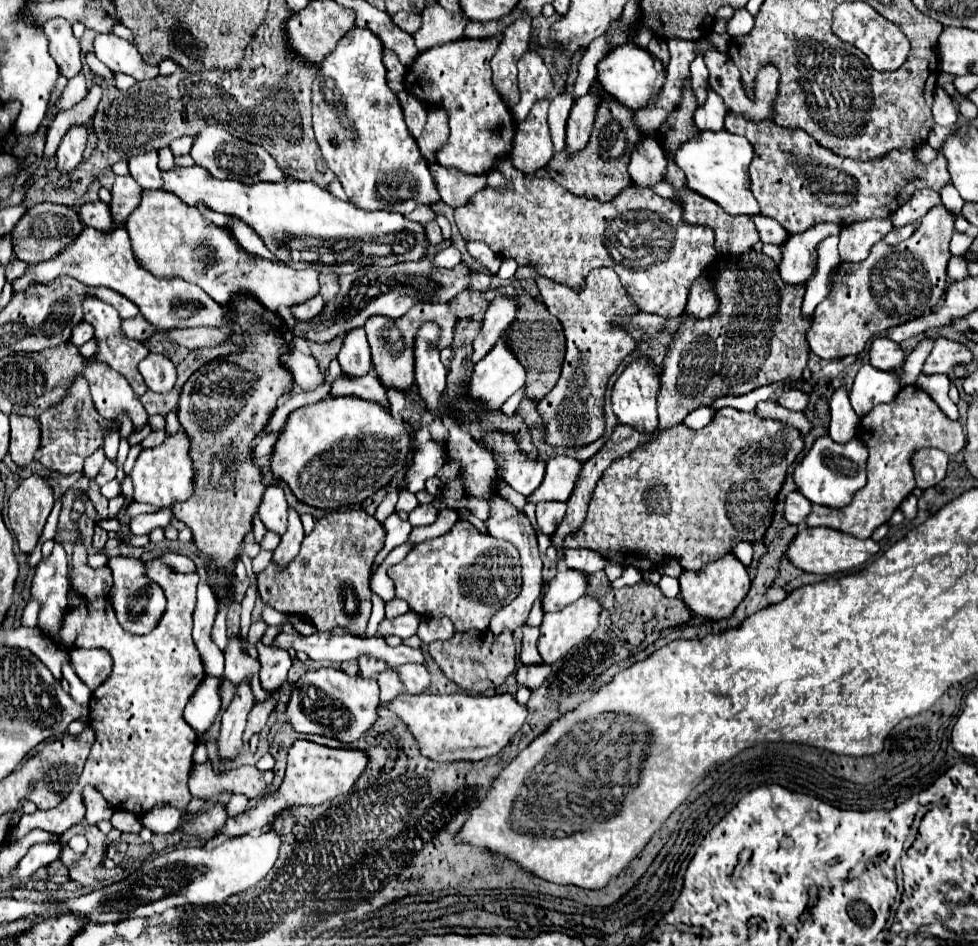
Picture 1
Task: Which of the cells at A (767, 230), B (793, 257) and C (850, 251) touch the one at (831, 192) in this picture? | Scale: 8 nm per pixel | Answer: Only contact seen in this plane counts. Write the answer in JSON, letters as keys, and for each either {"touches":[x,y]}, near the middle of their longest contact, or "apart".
{"A":{"touches":[775,220]},"B":{"touches":[814,225]},"C":{"touches":[866,219]}}

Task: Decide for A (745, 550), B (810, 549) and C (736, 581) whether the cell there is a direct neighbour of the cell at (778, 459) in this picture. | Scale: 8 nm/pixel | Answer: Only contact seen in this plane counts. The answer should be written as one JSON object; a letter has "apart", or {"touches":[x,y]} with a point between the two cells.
{"A":{"touches":[739,541]},"B":"apart","C":{"touches":[707,563]}}

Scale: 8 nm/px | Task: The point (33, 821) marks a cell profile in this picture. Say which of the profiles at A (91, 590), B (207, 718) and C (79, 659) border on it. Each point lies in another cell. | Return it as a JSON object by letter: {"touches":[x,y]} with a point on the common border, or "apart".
{"A":{"touches":[94,598]},"B":{"touches":[186,704]},"C":{"touches":[105,652]}}

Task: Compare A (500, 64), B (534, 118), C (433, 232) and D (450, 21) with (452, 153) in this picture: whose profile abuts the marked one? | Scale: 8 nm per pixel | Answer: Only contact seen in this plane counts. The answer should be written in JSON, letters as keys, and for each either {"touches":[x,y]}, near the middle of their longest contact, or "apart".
{"A":{"touches":[491,74]},"B":{"touches":[513,139]},"C":"apart","D":{"touches":[441,44]}}

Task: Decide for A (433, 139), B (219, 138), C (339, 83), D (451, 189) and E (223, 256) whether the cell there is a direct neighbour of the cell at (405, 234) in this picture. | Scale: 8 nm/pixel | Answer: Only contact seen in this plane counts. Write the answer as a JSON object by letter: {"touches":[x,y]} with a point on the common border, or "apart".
{"A":"apart","B":{"touches":[236,180]},"C":{"touches":[373,210]},"D":"apart","E":{"touches":[296,268]}}

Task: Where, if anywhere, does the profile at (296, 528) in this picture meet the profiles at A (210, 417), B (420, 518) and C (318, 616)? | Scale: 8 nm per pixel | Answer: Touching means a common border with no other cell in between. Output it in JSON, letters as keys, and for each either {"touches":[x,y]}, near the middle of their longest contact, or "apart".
{"A":"apart","B":"apart","C":{"touches":[293,559]}}

